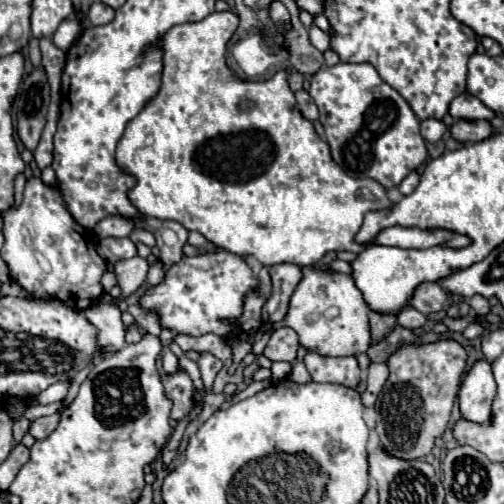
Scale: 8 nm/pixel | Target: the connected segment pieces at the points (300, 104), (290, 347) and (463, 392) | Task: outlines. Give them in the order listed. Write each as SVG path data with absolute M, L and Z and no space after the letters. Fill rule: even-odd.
M296 91L296 109L304 115L304 119L314 121L318 119L318 109L314 105L314 101L310 99L310 95L306 91Z
M280 327L272 333L266 349L264 349L264 355L276 363L276 361L296 361L296 353L298 353L298 335L294 329L290 327Z
M480 359L468 369L458 391L462 417L474 423L488 423L494 395L496 381L492 375L492 365L486 359Z

